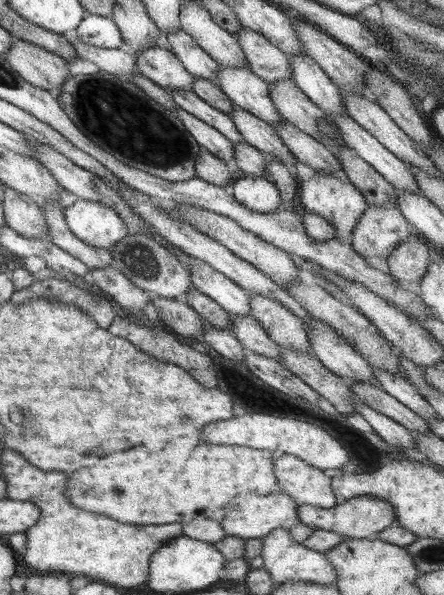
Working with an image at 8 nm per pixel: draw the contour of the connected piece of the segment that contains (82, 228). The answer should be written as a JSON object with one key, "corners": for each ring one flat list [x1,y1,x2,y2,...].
{"corners":[[78,199,64,208,64,217,68,229,92,247,112,250,121,238,129,234,118,211,98,201]]}

